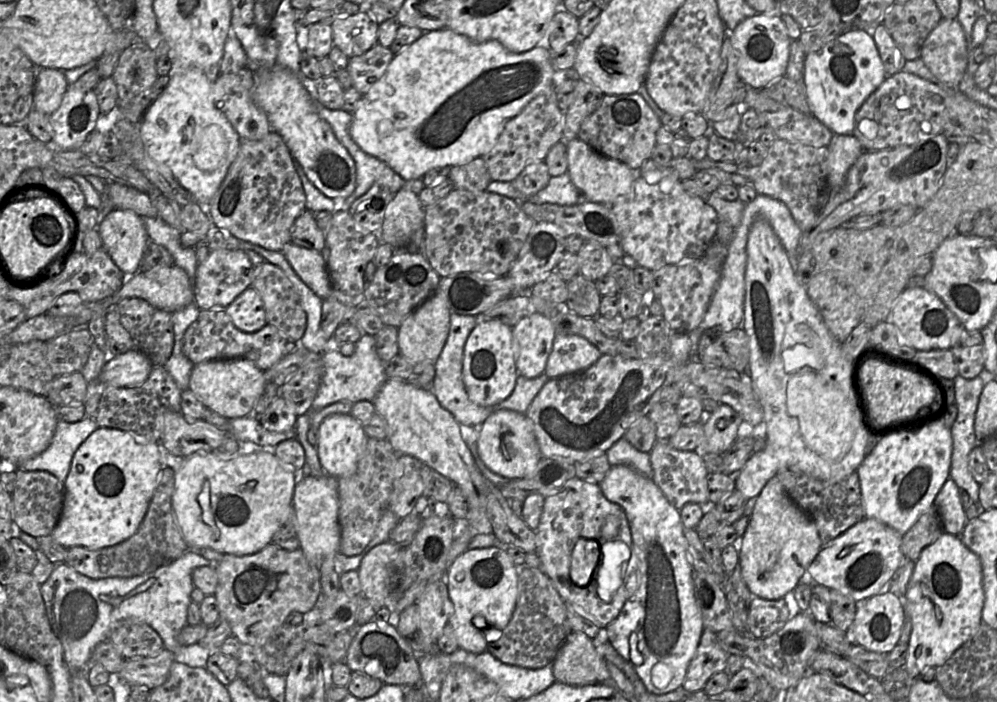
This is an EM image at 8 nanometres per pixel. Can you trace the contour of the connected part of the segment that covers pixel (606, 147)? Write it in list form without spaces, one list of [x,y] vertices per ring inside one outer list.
[[[638,92],[623,95],[605,94],[600,106],[581,123],[578,138],[597,153],[616,159],[639,172],[643,163],[650,159],[657,144],[656,133],[661,125],[661,119]]]

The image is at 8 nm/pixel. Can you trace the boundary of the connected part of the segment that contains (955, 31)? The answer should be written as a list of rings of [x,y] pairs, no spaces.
[[[941,19],[926,38],[922,61],[945,87],[958,87],[968,66],[968,44],[955,19]]]

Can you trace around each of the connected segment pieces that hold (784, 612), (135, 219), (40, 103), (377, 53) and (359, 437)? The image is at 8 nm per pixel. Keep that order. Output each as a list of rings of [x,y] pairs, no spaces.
[[[753,597],[747,619],[748,633],[757,639],[767,638],[789,620],[789,609],[784,598],[766,600]]]
[[[114,209],[98,225],[103,248],[126,275],[132,276],[141,266],[151,242],[144,219],[132,210]]]
[[[47,67],[38,68],[34,86],[34,109],[50,116],[61,105],[68,88],[63,71]]]
[[[376,43],[360,56],[349,58],[347,70],[352,78],[353,87],[362,95],[385,73],[394,57],[390,47]]]
[[[331,414],[319,426],[318,457],[324,472],[336,478],[353,475],[368,437],[351,414]]]

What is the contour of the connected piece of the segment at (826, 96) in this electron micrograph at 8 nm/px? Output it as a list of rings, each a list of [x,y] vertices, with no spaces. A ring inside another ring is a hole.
[[[860,29],[848,31],[818,51],[806,54],[803,80],[811,114],[829,128],[834,135],[852,135],[858,109],[886,77],[873,37]]]

